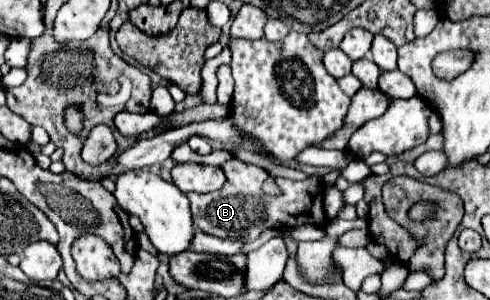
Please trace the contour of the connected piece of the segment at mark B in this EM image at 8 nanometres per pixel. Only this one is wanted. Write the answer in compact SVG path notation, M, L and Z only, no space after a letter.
M231 159L229 163L225 163L225 175L227 175L227 181L219 191L205 193L205 195L199 195L199 193L187 195L191 201L195 227L209 235L215 235L221 239L235 235L237 239L245 239L245 243L251 243L261 235L261 231L271 227L281 227L281 225L297 227L305 221L319 227L327 223L327 217L323 213L323 187L319 177L309 177L305 181L289 181L289 179L277 177L275 181L281 189L281 195L271 197L261 189L269 173L257 165L247 165L243 161Z

